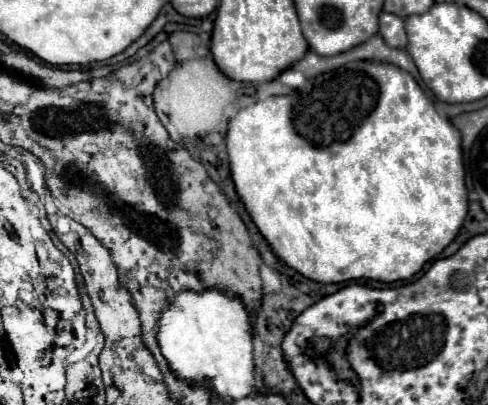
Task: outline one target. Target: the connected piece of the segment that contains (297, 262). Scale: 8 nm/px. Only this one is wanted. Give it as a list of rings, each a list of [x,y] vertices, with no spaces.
[[[352,62],[348,66],[312,78],[304,90],[294,90],[286,96],[270,96],[248,108],[242,108],[228,122],[226,150],[230,158],[230,174],[236,194],[246,206],[246,212],[250,214],[252,222],[258,226],[260,234],[270,244],[272,252],[280,260],[284,260],[290,268],[298,270],[302,276],[316,282],[338,284],[360,278],[376,282],[408,280],[414,274],[418,274],[426,262],[438,256],[456,238],[468,214],[468,190],[464,184],[460,132],[448,118],[436,112],[432,100],[424,94],[424,90],[416,84],[416,80],[408,72],[398,70],[390,64]]]

